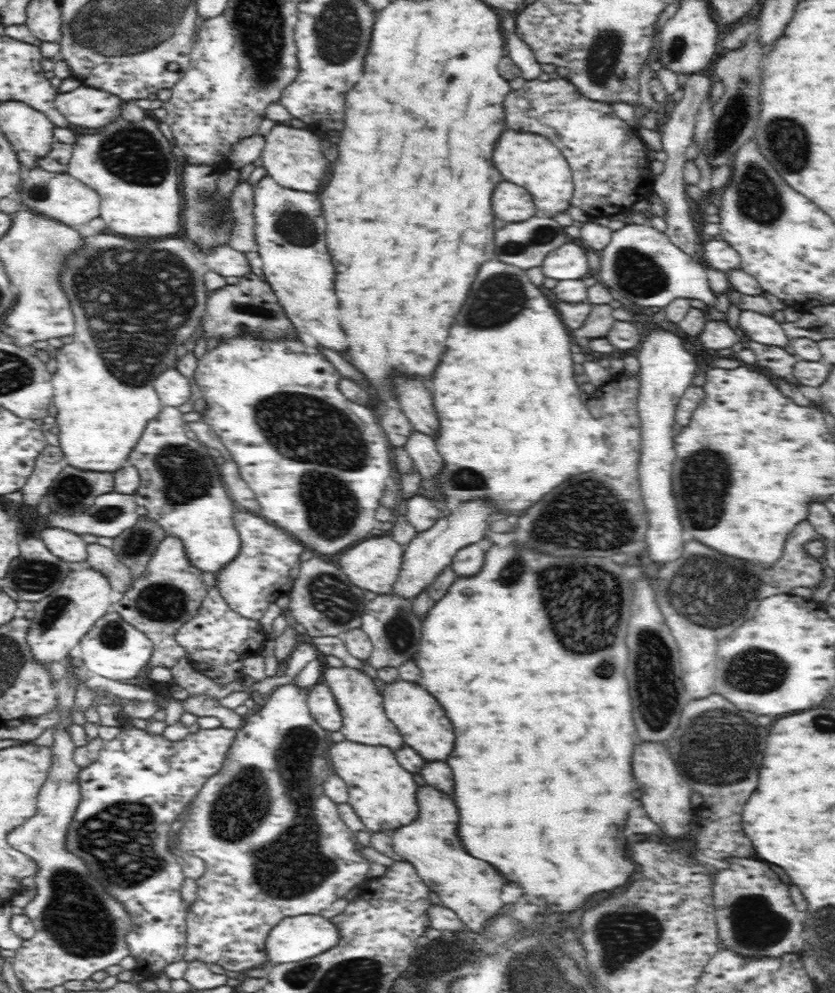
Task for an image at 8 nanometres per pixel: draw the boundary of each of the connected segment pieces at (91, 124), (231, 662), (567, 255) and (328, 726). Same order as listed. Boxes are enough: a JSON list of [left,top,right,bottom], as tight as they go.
[[56,85,122,130],[174,581,267,687],[542,244,588,280],[307,682,342,732]]

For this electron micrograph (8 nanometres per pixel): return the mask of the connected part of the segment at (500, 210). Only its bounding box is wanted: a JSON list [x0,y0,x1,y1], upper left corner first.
[492,182,536,223]

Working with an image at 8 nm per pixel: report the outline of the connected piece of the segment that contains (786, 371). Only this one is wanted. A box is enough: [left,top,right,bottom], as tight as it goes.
[749,341,799,384]

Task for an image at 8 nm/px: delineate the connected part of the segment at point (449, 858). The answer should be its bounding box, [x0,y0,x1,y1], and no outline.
[390,784,504,932]

